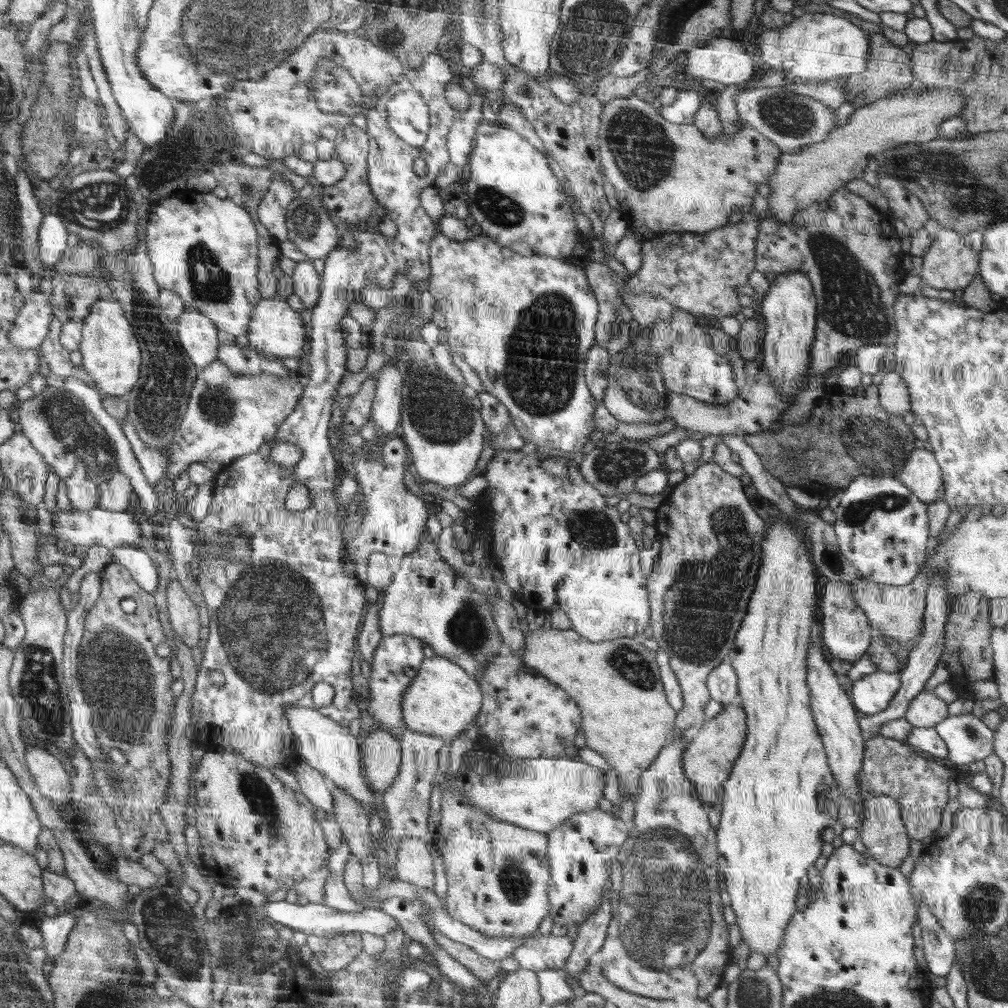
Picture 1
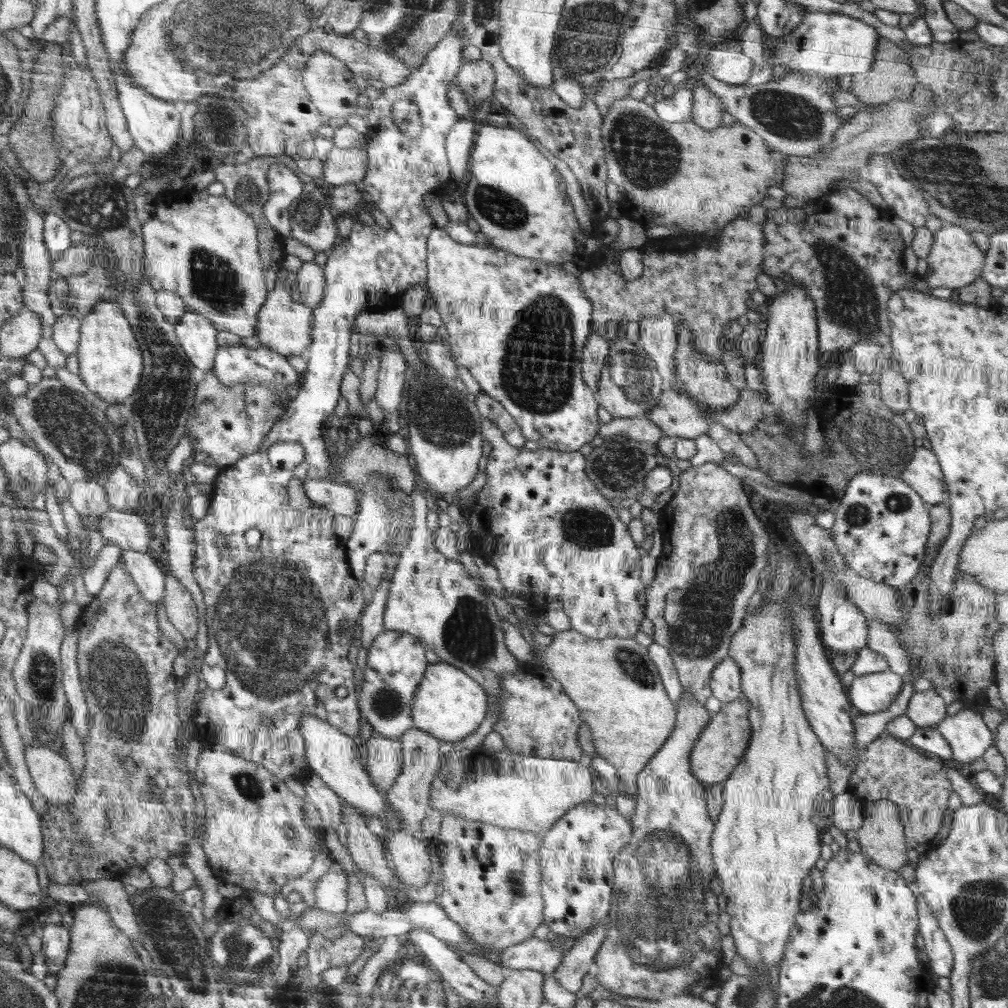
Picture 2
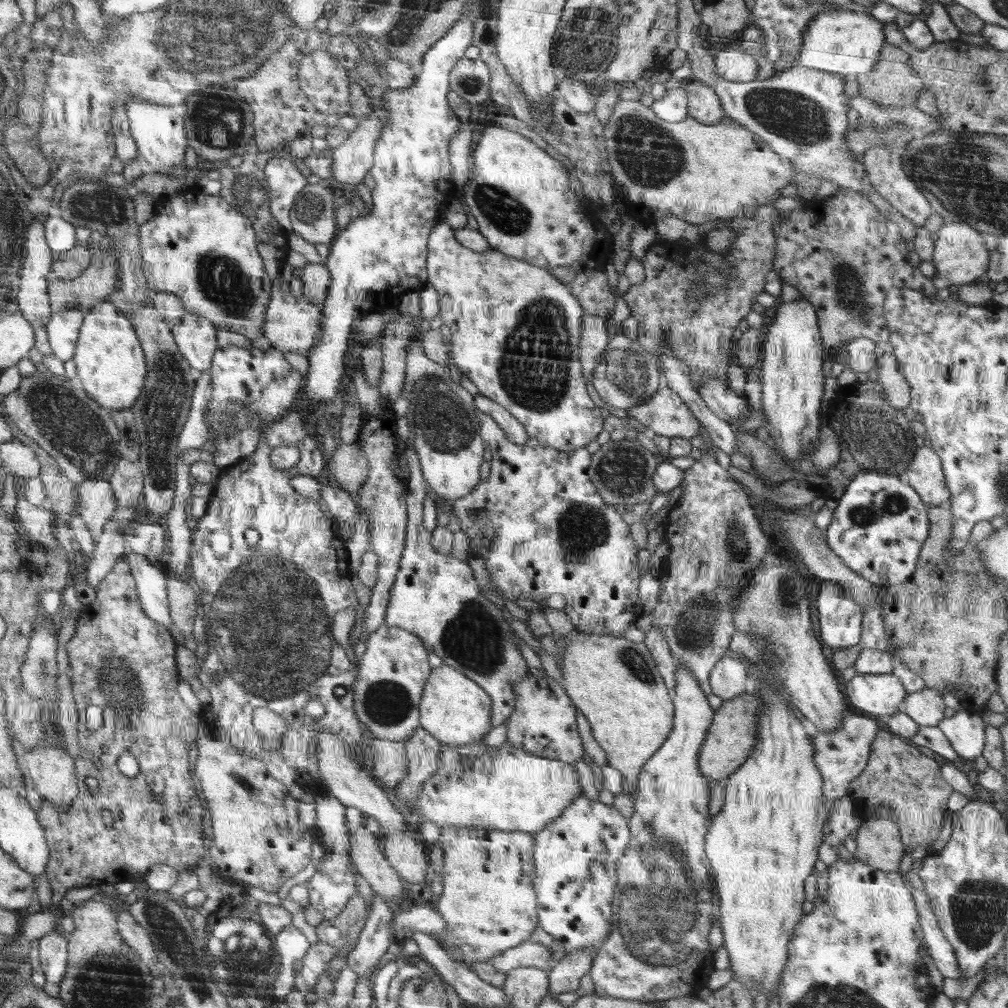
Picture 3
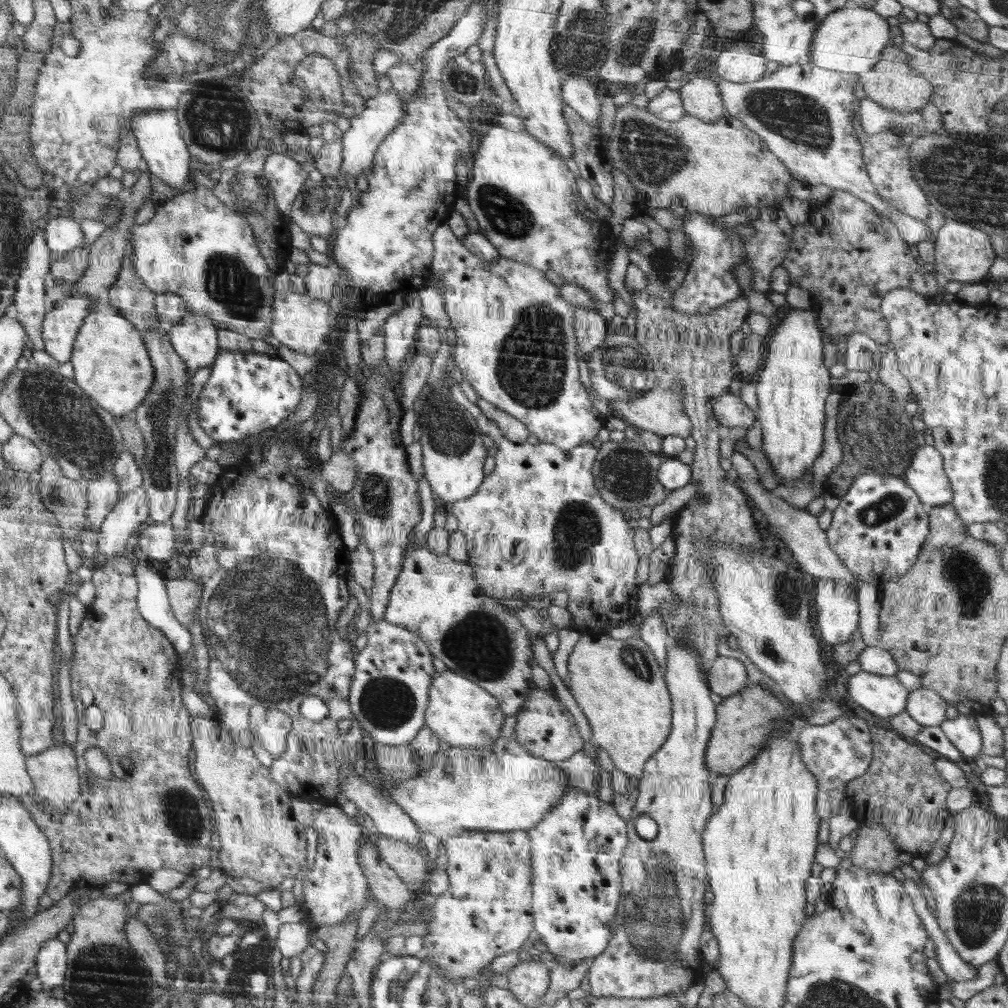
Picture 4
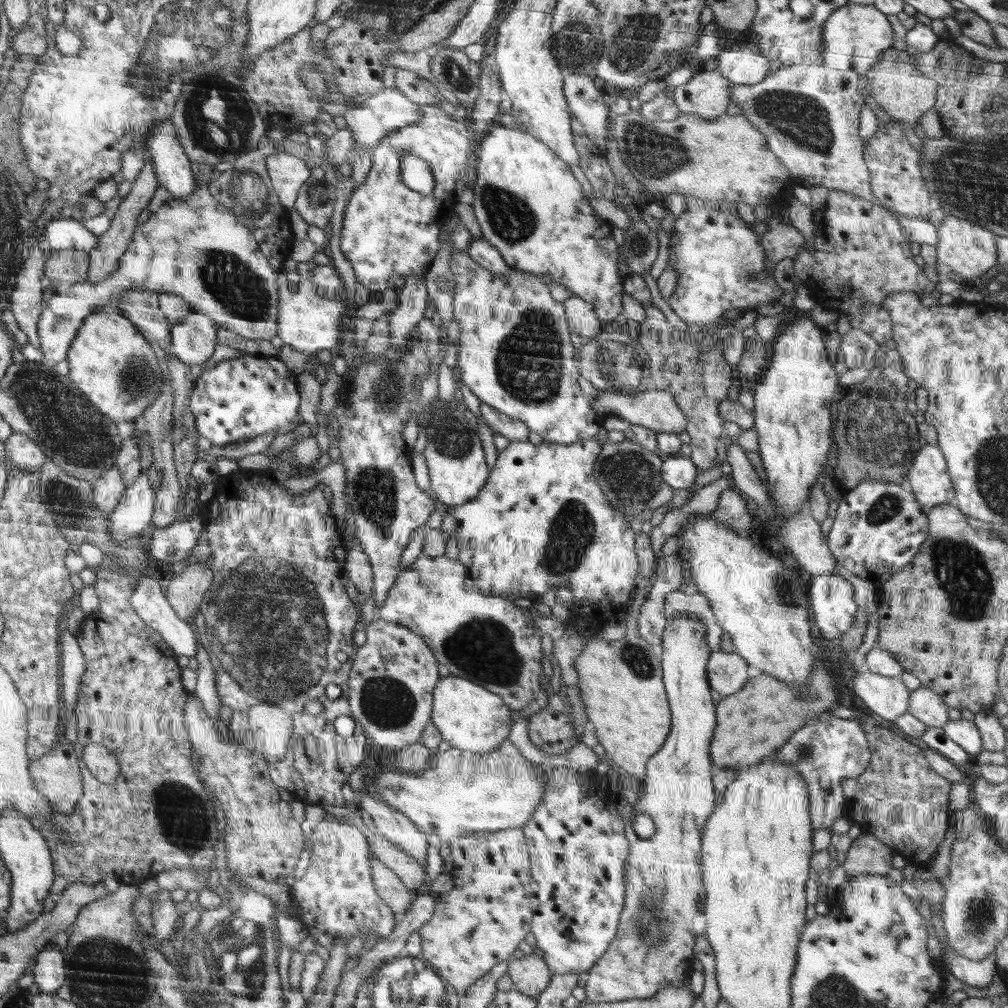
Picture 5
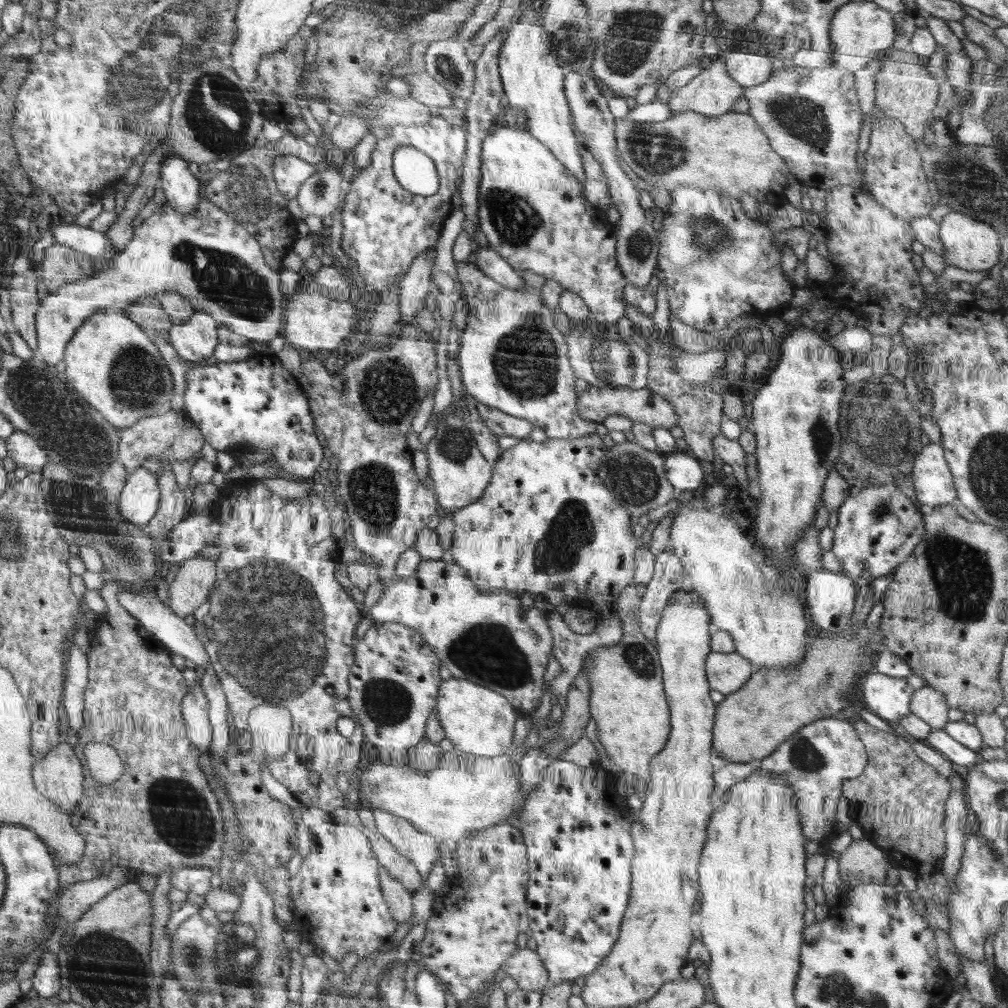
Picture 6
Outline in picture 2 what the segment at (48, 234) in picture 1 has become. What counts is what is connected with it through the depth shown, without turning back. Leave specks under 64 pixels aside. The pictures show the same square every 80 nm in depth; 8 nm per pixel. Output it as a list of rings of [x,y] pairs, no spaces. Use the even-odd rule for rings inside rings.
[[[46,214],[43,217],[43,243],[48,249],[50,260],[58,260],[63,252],[71,247],[71,234],[73,230],[65,223],[65,220],[56,214]]]

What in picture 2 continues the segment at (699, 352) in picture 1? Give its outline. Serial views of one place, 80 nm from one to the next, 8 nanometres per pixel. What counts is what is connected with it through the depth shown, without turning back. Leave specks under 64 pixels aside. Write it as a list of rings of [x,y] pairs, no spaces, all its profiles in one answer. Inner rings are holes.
[[[675,327],[675,335],[677,345],[673,358],[673,373],[682,382],[684,390],[716,411],[726,411],[736,405],[738,390],[728,382],[722,363],[711,361],[698,352],[693,344],[693,333],[688,327]]]

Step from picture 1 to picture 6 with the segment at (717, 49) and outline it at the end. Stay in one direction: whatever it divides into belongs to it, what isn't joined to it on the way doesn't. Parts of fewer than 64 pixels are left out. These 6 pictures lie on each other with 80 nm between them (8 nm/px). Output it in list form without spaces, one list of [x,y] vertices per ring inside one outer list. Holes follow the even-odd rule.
[[[730,52],[722,59],[726,65],[728,75],[738,85],[744,87],[758,86],[764,84],[772,76],[770,56],[758,56],[754,52]]]

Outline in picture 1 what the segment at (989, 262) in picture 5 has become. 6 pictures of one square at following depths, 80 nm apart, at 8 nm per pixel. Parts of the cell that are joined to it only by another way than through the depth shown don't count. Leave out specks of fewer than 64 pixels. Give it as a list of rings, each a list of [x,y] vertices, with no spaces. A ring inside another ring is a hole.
[[[938,229],[926,254],[923,254],[923,264],[917,271],[925,287],[938,290],[955,291],[964,289],[979,272],[980,256],[967,245],[965,239],[953,230]]]

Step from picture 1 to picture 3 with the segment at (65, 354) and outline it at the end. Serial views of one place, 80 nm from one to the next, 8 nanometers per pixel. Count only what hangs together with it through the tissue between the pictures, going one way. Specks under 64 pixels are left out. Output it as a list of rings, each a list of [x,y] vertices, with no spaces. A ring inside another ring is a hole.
[[[32,222],[30,224],[30,236],[26,240],[26,256],[24,256],[24,264],[22,264],[19,270],[20,280],[20,292],[15,296],[16,304],[19,306],[19,310],[32,325],[35,334],[35,343],[33,348],[40,351],[43,356],[52,355],[52,347],[50,346],[47,337],[47,324],[50,320],[51,311],[48,298],[48,274],[52,270],[52,263],[54,261],[54,254],[50,250],[48,243],[45,239],[45,226],[42,226],[40,222]]]

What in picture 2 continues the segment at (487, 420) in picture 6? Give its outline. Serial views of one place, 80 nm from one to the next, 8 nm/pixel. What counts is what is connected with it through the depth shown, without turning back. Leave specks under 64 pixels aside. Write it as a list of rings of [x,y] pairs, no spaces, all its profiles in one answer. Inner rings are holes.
[[[478,393],[477,405],[479,416],[493,420],[504,433],[504,437],[511,445],[516,448],[524,447],[527,441],[519,429],[516,427],[516,420],[509,414],[509,411],[495,397],[488,396],[486,393]]]

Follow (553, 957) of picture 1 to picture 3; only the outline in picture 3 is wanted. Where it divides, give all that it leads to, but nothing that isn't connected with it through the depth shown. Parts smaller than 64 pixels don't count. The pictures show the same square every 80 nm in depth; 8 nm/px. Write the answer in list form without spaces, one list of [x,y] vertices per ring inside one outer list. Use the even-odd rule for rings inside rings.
[[[528,939],[525,943],[519,944],[517,947],[509,948],[508,951],[501,952],[488,962],[494,965],[496,970],[508,973],[509,971],[524,967],[534,966],[538,969],[552,968],[550,961],[552,952],[548,947]]]

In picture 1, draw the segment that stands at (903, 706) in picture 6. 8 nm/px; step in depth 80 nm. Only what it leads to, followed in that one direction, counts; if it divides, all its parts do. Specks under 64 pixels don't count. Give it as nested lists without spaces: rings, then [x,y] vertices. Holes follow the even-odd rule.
[[[876,671],[853,683],[850,698],[861,715],[878,714],[888,708],[900,685],[899,673]]]

